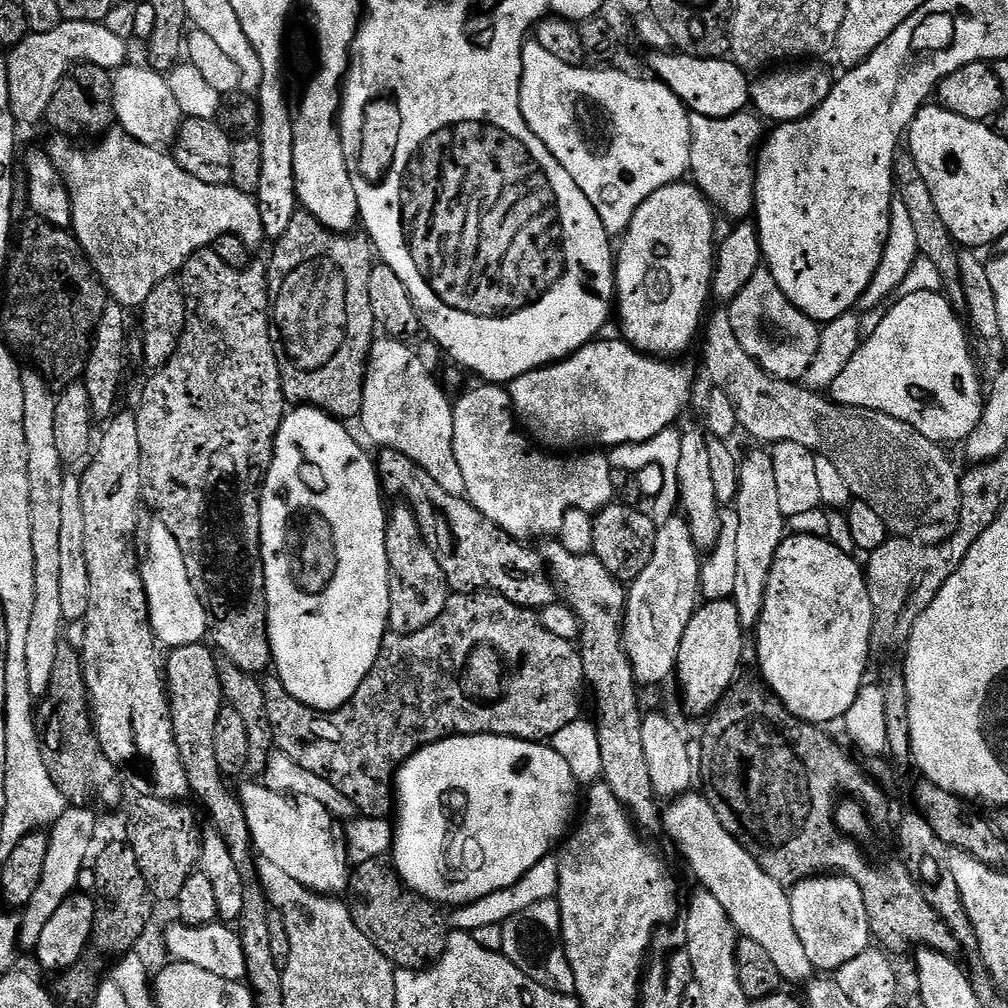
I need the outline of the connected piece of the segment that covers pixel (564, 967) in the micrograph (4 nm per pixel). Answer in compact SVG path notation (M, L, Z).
M553 898L534 902L532 906L526 906L526 910L514 914L499 925L498 948L507 960L514 962L514 966L522 970L522 974L534 978L534 982L555 992L571 996L575 993L574 973L570 962L567 961L566 950L561 940L562 930L558 900Z

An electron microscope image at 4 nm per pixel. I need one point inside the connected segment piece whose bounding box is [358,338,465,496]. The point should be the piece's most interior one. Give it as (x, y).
(403, 408)

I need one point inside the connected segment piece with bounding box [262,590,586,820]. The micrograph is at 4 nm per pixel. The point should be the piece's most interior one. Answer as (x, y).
(423, 687)

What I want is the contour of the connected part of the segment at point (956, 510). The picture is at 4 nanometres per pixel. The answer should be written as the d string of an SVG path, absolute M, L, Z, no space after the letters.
M720 310L707 317L702 328L704 336L704 368L715 387L721 388L730 398L732 409L736 411L736 422L756 440L769 440L769 445L786 442L801 443L817 456L825 456L849 486L853 498L866 502L878 518L888 527L893 537L912 540L915 544L940 544L951 536L958 526L960 517L960 477L952 460L944 456L945 449L930 438L918 434L906 422L890 418L878 410L851 408L825 398L819 392L812 392L803 383L779 380L762 371L760 365L742 350L734 330L730 326L727 311Z

